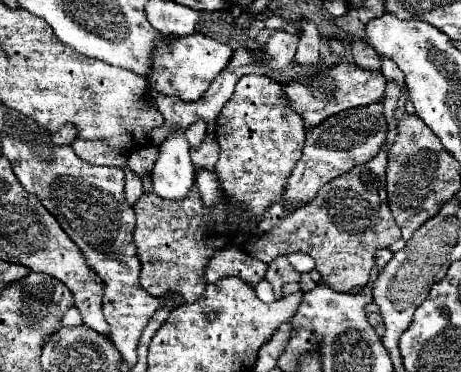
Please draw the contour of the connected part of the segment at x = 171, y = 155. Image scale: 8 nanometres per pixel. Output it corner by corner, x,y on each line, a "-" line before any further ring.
169,134
159,146
159,158
153,166
153,192
165,200
187,198
195,184
195,168
189,156
185,134

